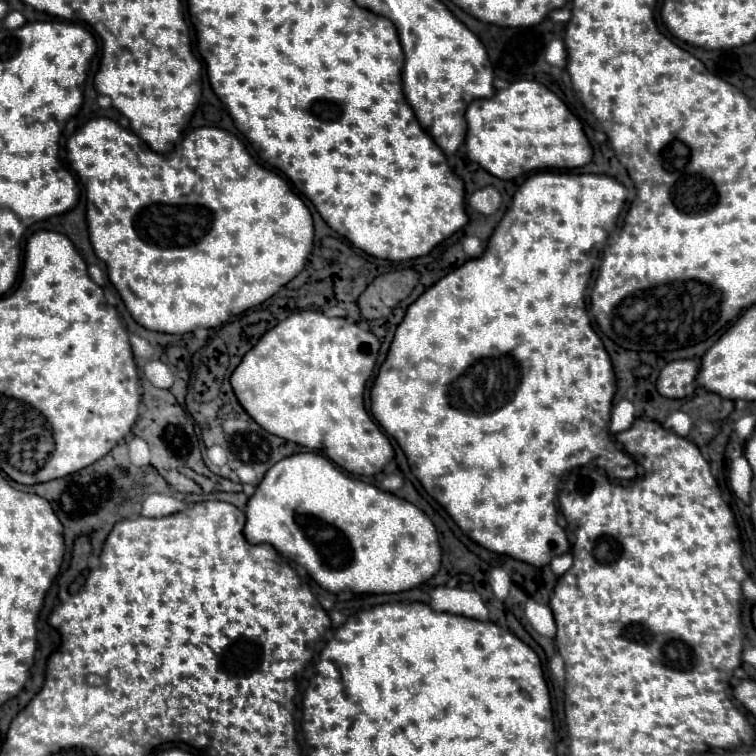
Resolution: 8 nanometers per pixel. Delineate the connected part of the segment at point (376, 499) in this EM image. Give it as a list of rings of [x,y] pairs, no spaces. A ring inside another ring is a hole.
[[[317,452],[293,454],[271,466],[251,496],[245,514],[245,538],[251,544],[271,544],[287,560],[305,566],[311,578],[329,592],[403,592],[427,582],[437,574],[441,564],[437,530],[425,512],[391,492],[345,476],[329,458]]]

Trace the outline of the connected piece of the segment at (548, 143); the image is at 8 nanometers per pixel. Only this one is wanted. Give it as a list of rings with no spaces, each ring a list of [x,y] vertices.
[[[519,80],[491,98],[473,100],[465,114],[467,156],[501,180],[513,180],[533,170],[571,170],[591,162],[593,148],[581,120],[547,86]]]

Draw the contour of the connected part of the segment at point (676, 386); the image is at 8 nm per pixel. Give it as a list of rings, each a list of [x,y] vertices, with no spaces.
[[[675,360],[661,370],[657,380],[657,390],[667,398],[687,398],[695,392],[697,378],[697,360]]]

